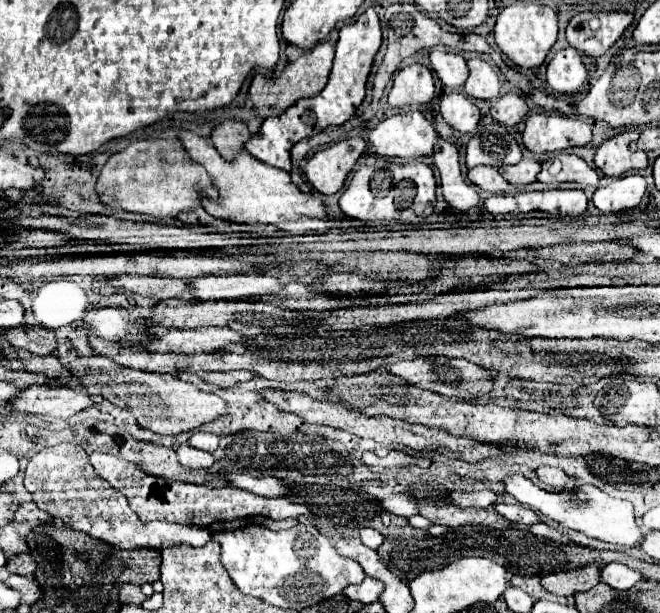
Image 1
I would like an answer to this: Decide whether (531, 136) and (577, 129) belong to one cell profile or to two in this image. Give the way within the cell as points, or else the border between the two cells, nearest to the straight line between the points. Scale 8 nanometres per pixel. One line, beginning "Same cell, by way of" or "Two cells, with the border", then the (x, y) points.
Same cell, by way of (554, 132)

